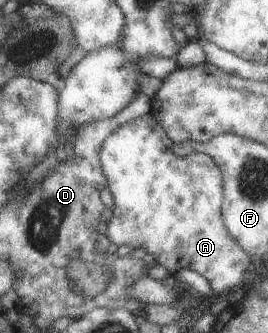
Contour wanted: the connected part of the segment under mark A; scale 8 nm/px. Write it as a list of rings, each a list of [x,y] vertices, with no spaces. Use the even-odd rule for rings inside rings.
[[[149,114],[122,123],[108,137],[104,137],[101,150],[98,151],[98,163],[100,173],[104,174],[105,194],[111,199],[111,217],[101,224],[100,231],[114,245],[126,245],[140,254],[153,255],[153,263],[165,268],[169,275],[182,267],[196,271],[208,281],[210,292],[221,298],[242,286],[244,271],[252,257],[236,245],[222,225],[222,179],[215,163],[210,157],[195,151],[176,157],[171,152],[171,143],[164,129]]]

